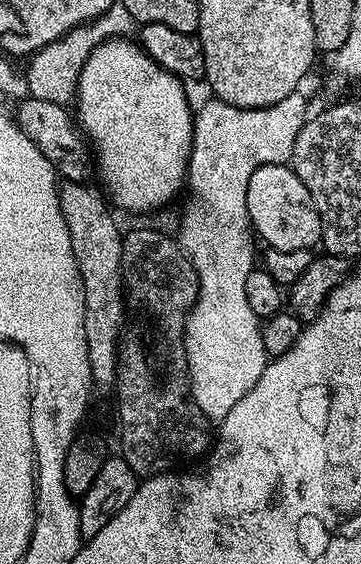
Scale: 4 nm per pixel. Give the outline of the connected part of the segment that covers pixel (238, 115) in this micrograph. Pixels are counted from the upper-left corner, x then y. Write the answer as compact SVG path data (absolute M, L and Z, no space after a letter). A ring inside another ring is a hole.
M292 94L279 100L279 104L258 110L235 108L216 96L209 96L195 110L193 146L189 149L187 171L187 186L188 189L193 189L193 203L181 218L179 245L193 261L199 280L199 292L185 325L183 349L185 369L189 375L189 393L213 424L220 423L227 412L231 412L231 408L235 408L235 404L239 404L239 400L243 400L243 396L247 396L247 392L255 388L255 380L259 380L259 376L263 376L265 371L267 355L261 335L262 319L251 312L246 299L246 279L255 269L255 231L247 212L247 184L251 184L251 176L255 176L259 168L267 164L283 166L292 159L295 136L299 136L311 114L303 94Z

